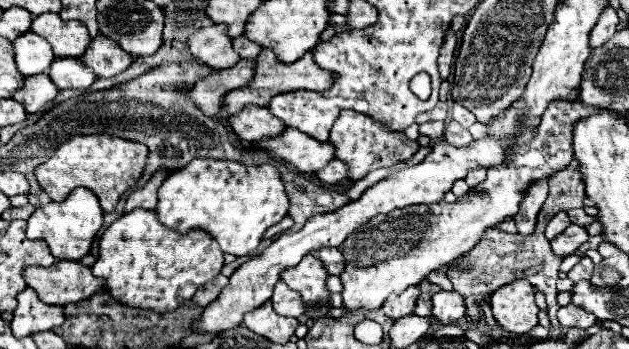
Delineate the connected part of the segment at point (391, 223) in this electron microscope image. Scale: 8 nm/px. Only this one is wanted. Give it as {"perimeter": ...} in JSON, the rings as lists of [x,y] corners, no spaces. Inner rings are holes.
{"perimeter":[[[563,99],[551,101],[549,109],[541,117],[537,137],[531,143],[511,147],[505,155],[503,165],[491,167],[487,173],[487,179],[479,187],[475,187],[475,191],[477,191],[475,197],[455,201],[455,203],[441,201],[441,203],[431,203],[431,205],[401,207],[401,209],[391,211],[389,215],[375,215],[365,225],[361,225],[361,229],[353,231],[343,243],[345,269],[339,275],[341,285],[343,285],[343,291],[341,291],[343,309],[347,313],[361,311],[361,309],[363,311],[381,309],[389,295],[401,295],[407,287],[419,285],[429,273],[453,263],[459,255],[467,253],[481,239],[481,233],[485,229],[495,227],[499,221],[503,221],[507,217],[513,217],[519,209],[519,203],[521,203],[521,189],[525,189],[525,185],[529,185],[529,181],[535,181],[541,177],[551,177],[555,171],[559,171],[571,163],[571,159],[573,159],[571,123],[577,121],[579,117],[589,117],[593,113],[595,113],[593,107],[585,107],[579,101],[563,101]]]}

